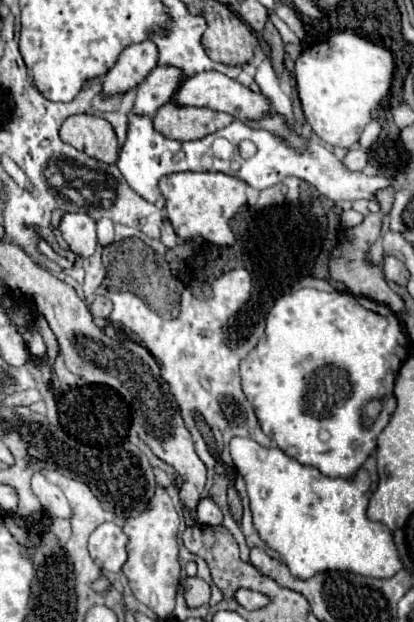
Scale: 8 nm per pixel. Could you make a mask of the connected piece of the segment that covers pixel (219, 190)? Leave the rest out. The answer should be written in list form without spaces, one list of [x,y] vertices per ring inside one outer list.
[[[180,172],[160,178],[160,190],[166,200],[166,216],[172,222],[178,238],[190,240],[192,236],[202,236],[204,240],[218,246],[232,246],[234,234],[228,226],[230,218],[244,206],[246,182],[222,174],[222,172]]]

